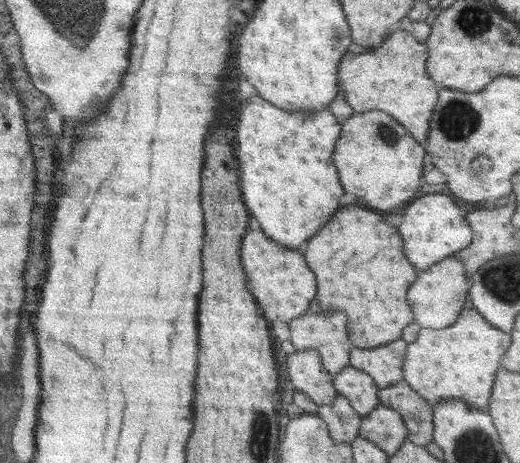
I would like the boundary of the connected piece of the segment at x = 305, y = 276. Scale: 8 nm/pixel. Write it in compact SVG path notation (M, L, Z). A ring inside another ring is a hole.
M265 230L250 231L244 238L243 262L250 278L250 289L257 298L261 310L266 310L272 322L281 320L286 323L301 318L311 310L311 302L317 299L317 276L311 270L303 250L293 250L283 246L266 233Z

